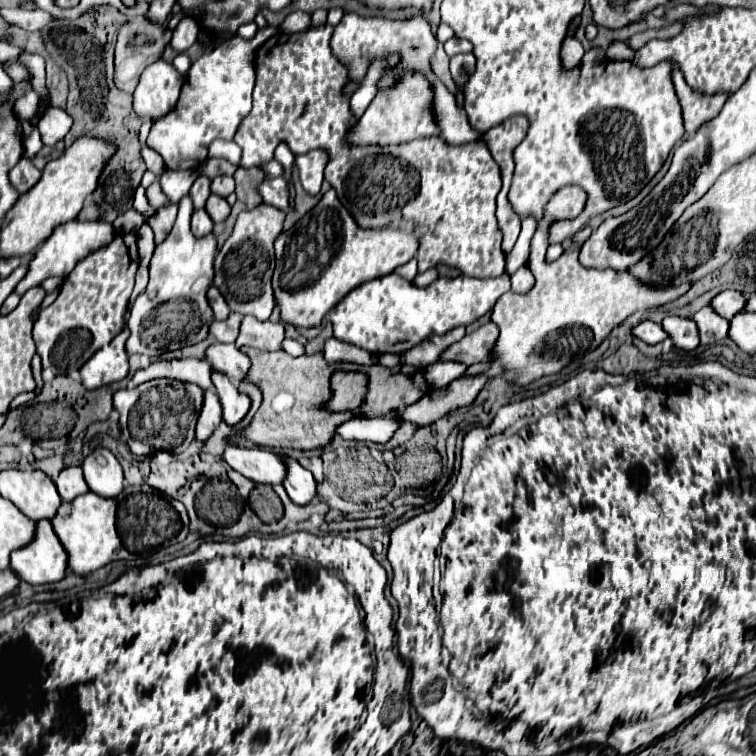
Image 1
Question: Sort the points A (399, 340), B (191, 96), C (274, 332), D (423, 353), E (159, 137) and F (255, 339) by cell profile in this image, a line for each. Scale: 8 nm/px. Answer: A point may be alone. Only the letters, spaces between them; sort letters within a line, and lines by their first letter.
A
B E
C F
D

